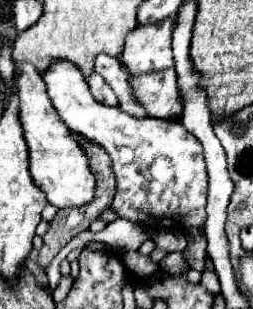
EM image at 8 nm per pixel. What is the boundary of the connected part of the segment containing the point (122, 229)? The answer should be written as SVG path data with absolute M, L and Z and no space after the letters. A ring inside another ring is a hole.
M117 219L113 223L109 223L103 231L99 233L91 233L91 231L81 231L75 239L72 239L61 251L53 258L47 267L47 277L49 277L49 285L51 289L57 287L59 279L61 279L60 264L62 260L67 258L70 251L76 248L84 248L91 241L101 241L107 243L109 247L113 247L113 251L119 251L119 255L127 253L127 251L137 251L139 245L147 239L147 233L141 225L131 223L127 219Z

